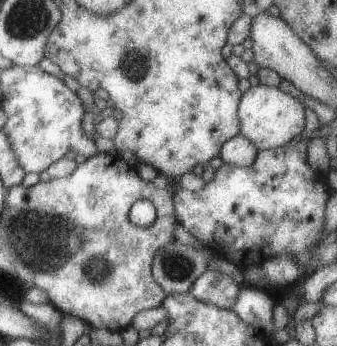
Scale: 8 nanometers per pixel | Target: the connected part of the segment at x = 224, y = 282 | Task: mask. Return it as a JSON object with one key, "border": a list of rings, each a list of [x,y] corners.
{"border":[[[207,270],[192,285],[196,300],[224,309],[233,309],[241,291],[241,283],[220,270]]]}

